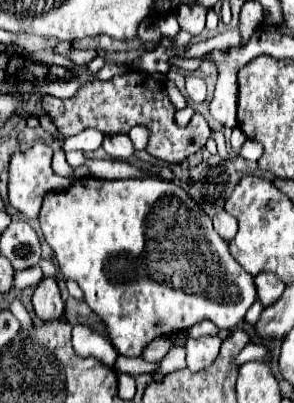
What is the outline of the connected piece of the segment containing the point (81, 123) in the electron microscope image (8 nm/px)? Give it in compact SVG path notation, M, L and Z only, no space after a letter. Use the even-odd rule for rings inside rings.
M143 71L117 75L103 83L101 81L85 83L85 87L81 87L81 91L77 91L77 95L69 99L43 97L43 109L55 121L57 129L65 137L77 135L87 127L95 127L103 135L115 135L115 133L129 133L133 125L145 125L151 129L147 151L153 157L163 159L167 163L181 163L187 155L199 151L211 135L209 125L201 113L195 113L187 127L177 127L173 121L175 107L169 101L163 83L149 77L149 73L143 73ZM123 117L125 117L125 123L123 123Z

